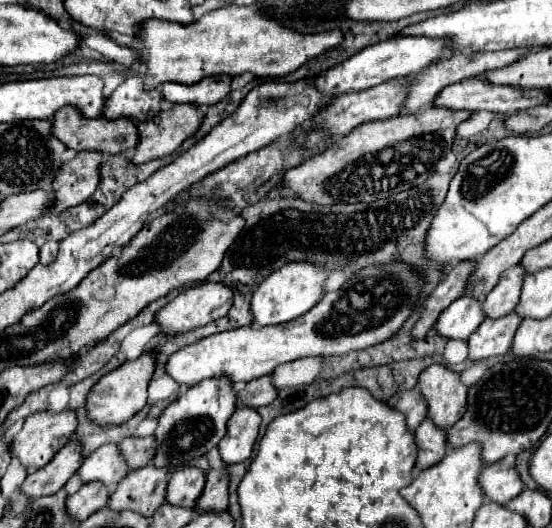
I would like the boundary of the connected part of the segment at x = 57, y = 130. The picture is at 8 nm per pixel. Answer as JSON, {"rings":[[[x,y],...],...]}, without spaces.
{"rings":[[[63,107],[53,115],[51,121],[53,121],[51,135],[57,137],[65,147],[75,149],[75,151],[101,151],[101,153],[117,155],[121,151],[131,151],[139,141],[137,127],[131,119],[117,119],[117,121],[107,121],[105,117],[85,119],[77,113],[77,109]]]}

